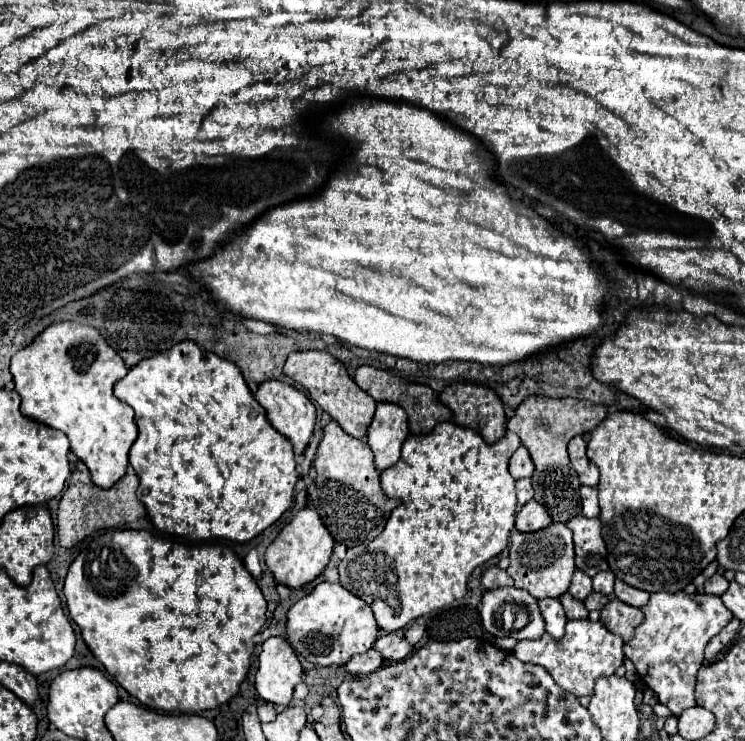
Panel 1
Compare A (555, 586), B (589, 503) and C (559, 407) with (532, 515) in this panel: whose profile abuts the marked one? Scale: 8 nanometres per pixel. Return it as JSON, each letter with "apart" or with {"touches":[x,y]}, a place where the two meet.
{"A":{"touches":[533,531]},"B":"apart","C":{"touches":[545,509]}}

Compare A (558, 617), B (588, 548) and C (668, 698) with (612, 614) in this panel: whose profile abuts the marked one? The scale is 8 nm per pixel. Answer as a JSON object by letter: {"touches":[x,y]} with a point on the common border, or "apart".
{"A":"apart","B":"apart","C":{"touches":[637,626]}}

